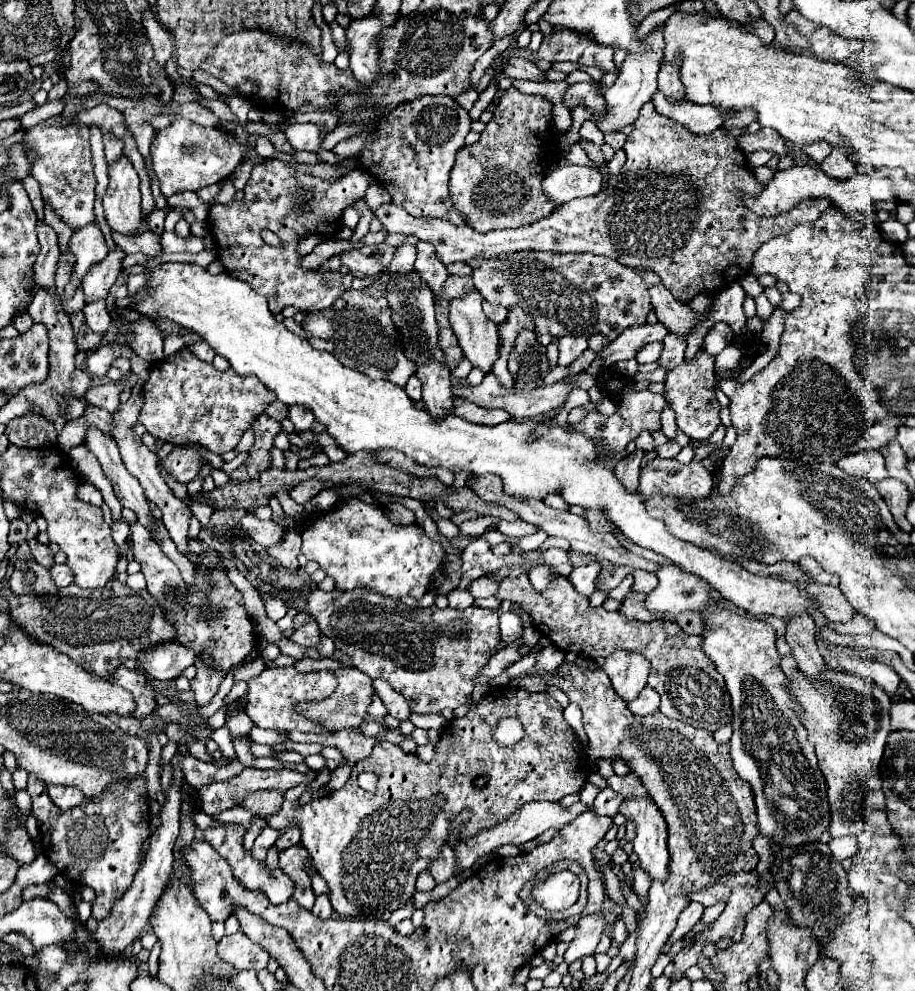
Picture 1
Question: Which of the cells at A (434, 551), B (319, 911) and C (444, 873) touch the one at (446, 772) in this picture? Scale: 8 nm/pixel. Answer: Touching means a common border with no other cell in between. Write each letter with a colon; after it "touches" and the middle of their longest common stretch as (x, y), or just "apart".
A: apart
B: touches (330, 904)
C: touches (439, 856)

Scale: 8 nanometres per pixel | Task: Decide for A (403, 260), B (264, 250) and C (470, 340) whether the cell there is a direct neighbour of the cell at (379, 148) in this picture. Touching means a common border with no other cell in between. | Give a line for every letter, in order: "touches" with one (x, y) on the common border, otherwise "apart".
A: apart
B: touches (365, 172)
C: apart

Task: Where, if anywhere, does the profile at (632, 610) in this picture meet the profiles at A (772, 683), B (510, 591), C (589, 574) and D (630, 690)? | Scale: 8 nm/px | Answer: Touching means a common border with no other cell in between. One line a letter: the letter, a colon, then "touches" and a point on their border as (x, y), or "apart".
A: touches (648, 609)
B: touches (634, 618)
C: apart
D: apart

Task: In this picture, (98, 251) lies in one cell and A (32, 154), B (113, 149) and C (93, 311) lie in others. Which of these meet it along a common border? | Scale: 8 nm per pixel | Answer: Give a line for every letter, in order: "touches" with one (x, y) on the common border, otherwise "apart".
A: touches (84, 225)
B: apart
C: apart

